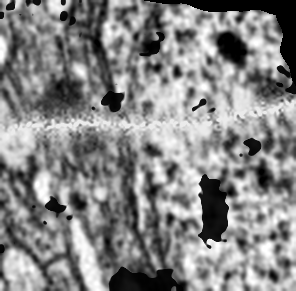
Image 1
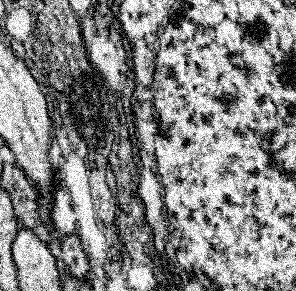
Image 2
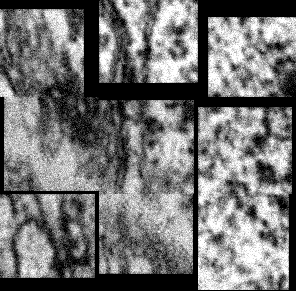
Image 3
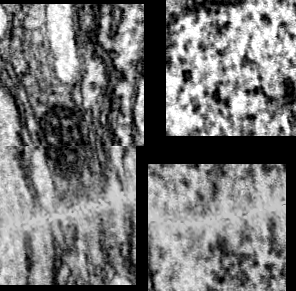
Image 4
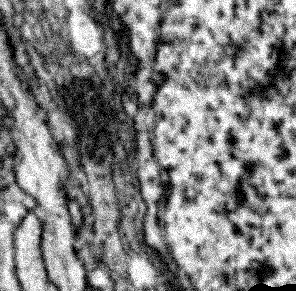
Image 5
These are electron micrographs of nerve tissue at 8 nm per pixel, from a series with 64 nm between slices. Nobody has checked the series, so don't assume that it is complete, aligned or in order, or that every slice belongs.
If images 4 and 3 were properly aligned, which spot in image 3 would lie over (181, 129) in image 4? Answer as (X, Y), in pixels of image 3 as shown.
(168, 117)

